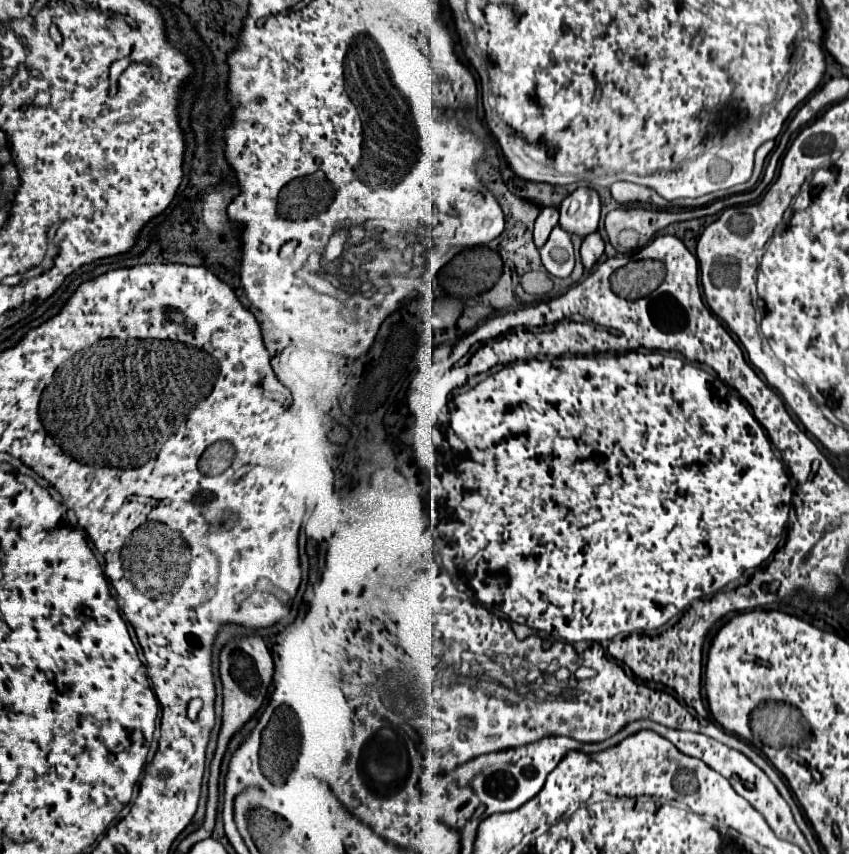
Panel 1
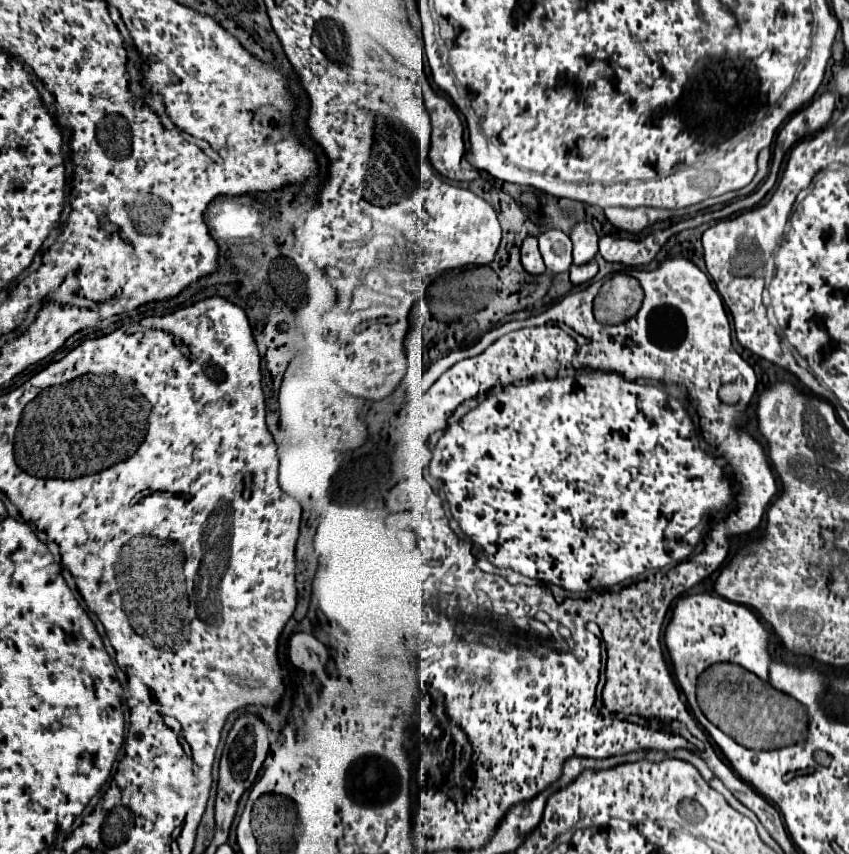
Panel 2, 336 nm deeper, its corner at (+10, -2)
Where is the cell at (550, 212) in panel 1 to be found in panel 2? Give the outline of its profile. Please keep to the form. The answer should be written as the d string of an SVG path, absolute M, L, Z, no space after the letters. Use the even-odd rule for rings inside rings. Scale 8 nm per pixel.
M527 237L521 245L521 263L531 275L541 275L545 271L541 253L537 249L537 237Z

